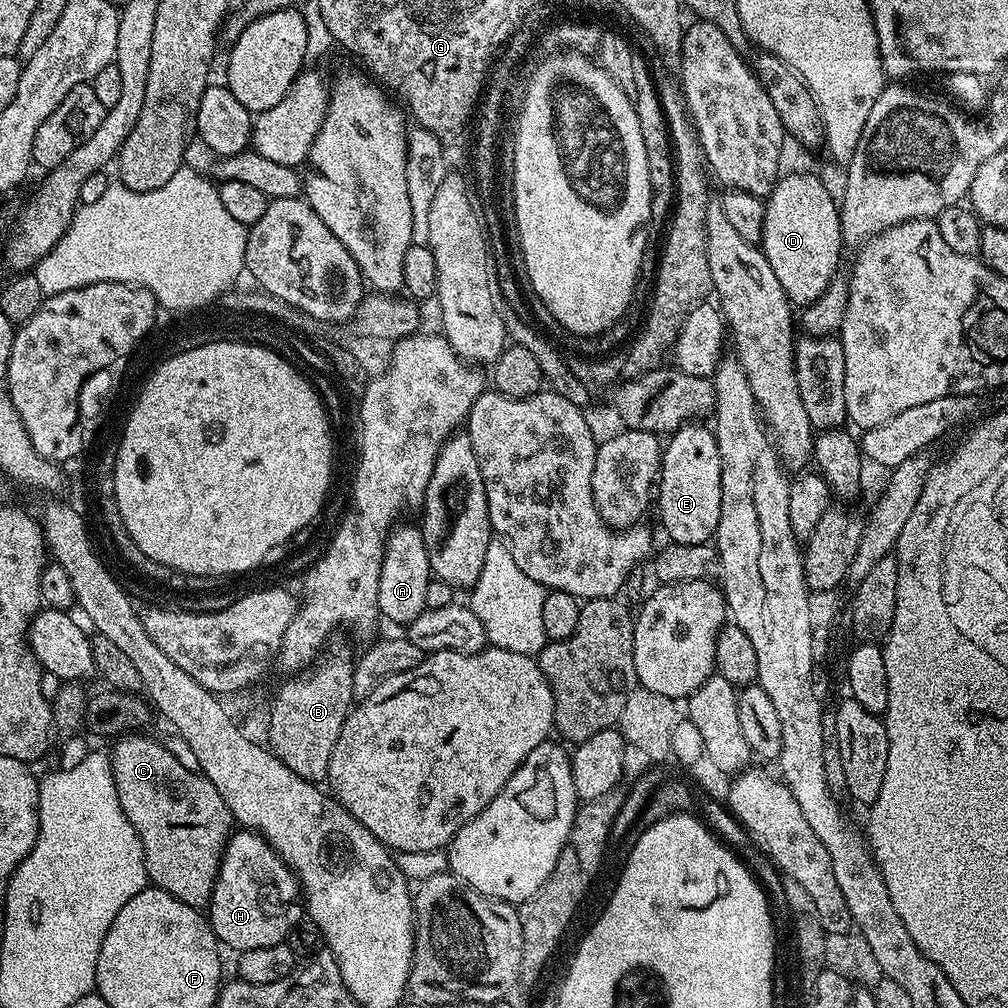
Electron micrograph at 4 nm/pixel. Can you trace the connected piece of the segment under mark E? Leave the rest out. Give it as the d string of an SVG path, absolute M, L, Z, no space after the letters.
M686 422L677 432L667 437L660 458L658 504L660 520L668 531L667 539L674 544L706 544L716 535L718 518L722 514L722 466L718 454L716 433L704 422Z

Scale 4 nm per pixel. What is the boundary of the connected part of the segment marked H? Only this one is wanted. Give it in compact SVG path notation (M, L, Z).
M233 831L224 847L220 869L216 875L216 885L206 909L208 923L211 924L217 941L225 949L236 948L237 953L258 950L266 946L283 944L292 933L292 928L302 919L302 889L295 872L288 867L272 847L257 832Z

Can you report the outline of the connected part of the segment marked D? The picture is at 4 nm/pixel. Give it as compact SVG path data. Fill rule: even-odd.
M792 172L781 175L777 179L776 185L772 187L772 192L766 198L764 205L764 229L762 230L762 238L760 239L764 256L770 262L770 270L774 270L774 275L778 277L778 283L782 286L782 290L788 295L788 302L793 306L803 306L814 302L818 298L818 294L822 294L822 290L826 290L826 286L830 286L830 282L837 275L836 267L840 264L840 248L842 249L842 237L840 234L840 209L838 207L837 197L832 197L832 192L815 176L812 172Z

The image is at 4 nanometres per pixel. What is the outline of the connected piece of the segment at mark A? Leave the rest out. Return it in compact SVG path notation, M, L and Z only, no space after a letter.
M412 524L393 527L384 541L384 561L378 578L379 615L392 624L412 624L426 608L426 586L433 578L423 531Z

